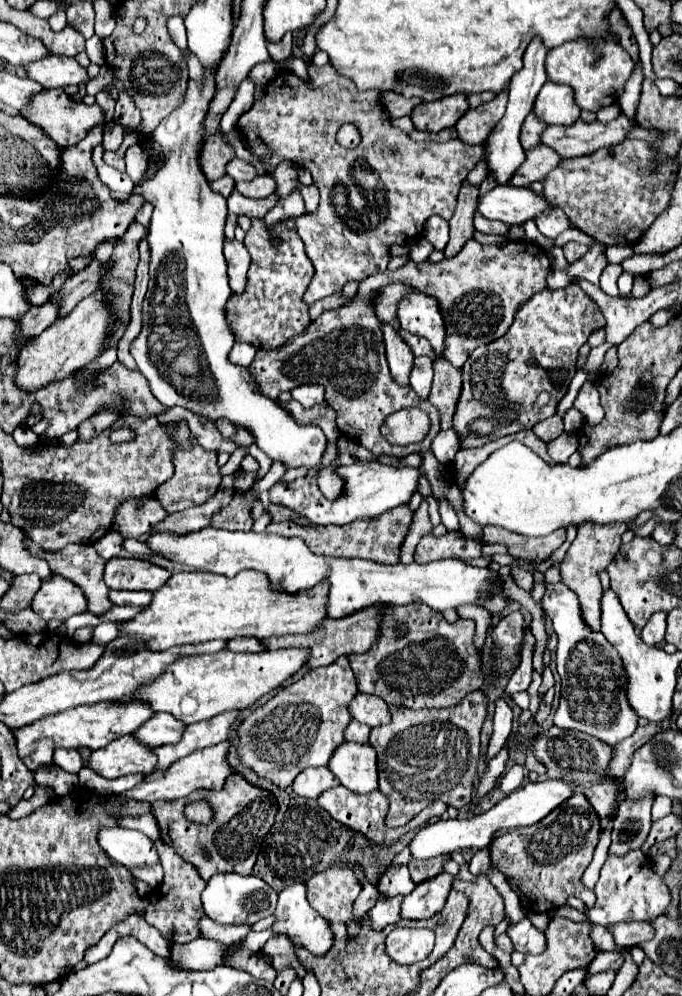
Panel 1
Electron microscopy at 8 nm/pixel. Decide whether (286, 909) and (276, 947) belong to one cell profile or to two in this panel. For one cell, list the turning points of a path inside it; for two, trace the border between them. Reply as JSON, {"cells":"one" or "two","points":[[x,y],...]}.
{"cells":"two","points":[[262,953],[265,944],[272,937],[277,937],[278,935],[285,935],[286,939],[288,939],[288,941],[291,941],[294,947]]}

